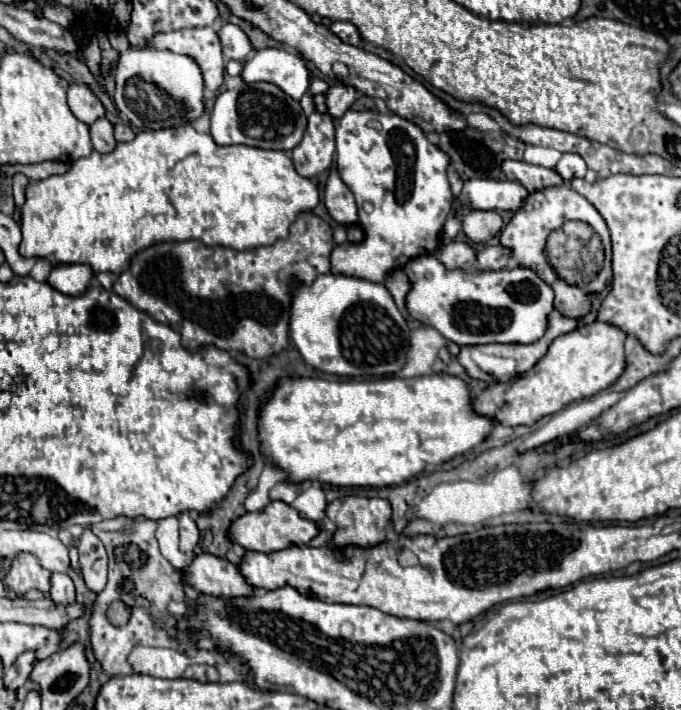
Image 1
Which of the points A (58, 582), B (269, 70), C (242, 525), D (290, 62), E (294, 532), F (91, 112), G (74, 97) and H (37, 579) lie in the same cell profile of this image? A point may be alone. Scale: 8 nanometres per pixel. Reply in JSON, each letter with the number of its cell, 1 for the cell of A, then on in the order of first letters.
{"A":1,"B":2,"C":3,"D":2,"E":3,"F":4,"G":4,"H":5}

